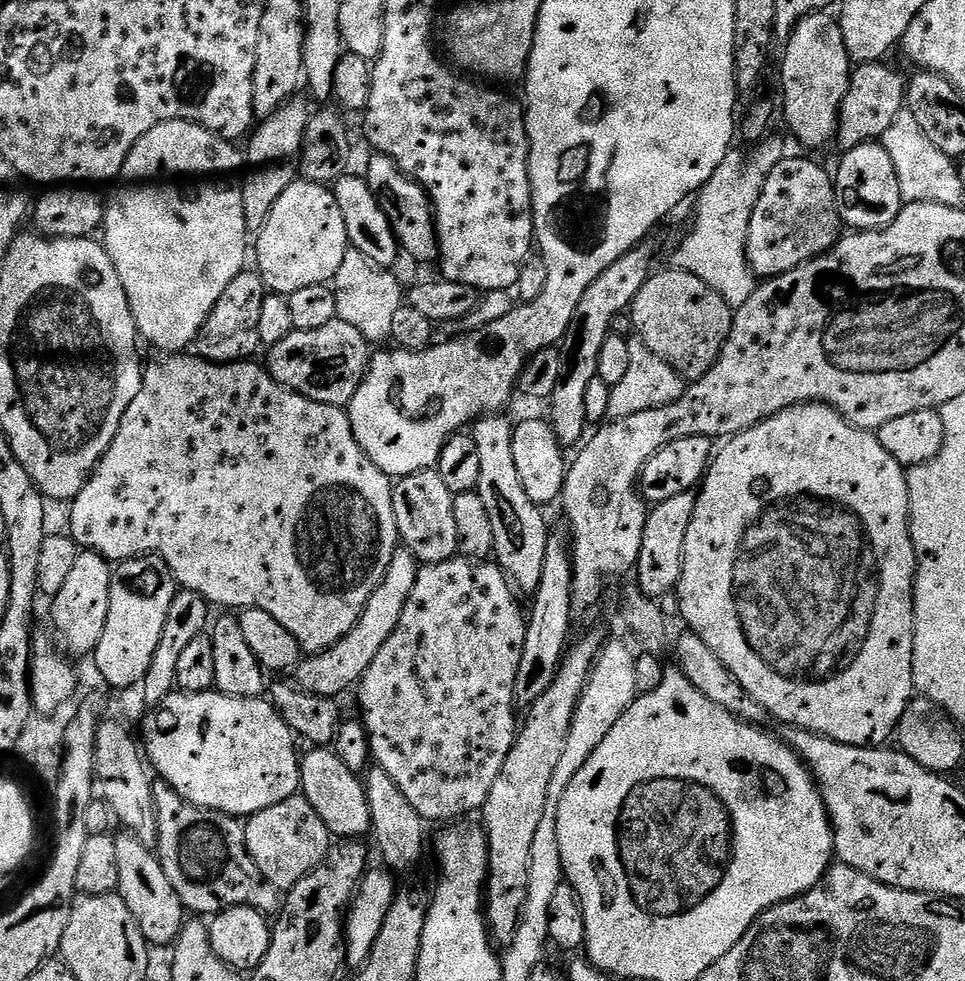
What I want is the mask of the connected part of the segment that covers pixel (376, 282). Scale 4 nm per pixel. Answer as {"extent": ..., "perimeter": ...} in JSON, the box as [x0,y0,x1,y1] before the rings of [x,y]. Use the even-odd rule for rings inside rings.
{"extent":[334,250,406,346],"perimeter":[[[351,250],[346,258],[342,258],[342,266],[338,266],[334,281],[337,317],[342,322],[350,322],[350,326],[354,326],[354,330],[358,330],[358,334],[362,334],[362,338],[366,338],[372,346],[384,346],[391,341],[394,313],[406,300],[405,289],[400,289],[400,280],[394,273],[370,262],[366,254]]]}

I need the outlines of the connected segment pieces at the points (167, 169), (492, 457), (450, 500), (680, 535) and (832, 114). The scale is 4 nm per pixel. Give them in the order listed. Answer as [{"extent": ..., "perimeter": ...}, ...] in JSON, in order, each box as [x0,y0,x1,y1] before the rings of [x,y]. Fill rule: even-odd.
[{"extent":[102,120,250,354],"perimeter":[[[171,120],[162,122],[154,126],[137,144],[130,150],[126,158],[124,168],[118,177],[115,185],[116,193],[112,200],[107,201],[104,210],[104,226],[102,229],[102,243],[104,249],[108,251],[110,262],[114,262],[114,270],[118,270],[118,278],[122,282],[122,290],[126,290],[126,298],[130,302],[132,317],[136,323],[136,331],[141,337],[144,336],[150,343],[164,354],[180,354],[191,349],[196,343],[197,336],[200,335],[202,326],[206,318],[210,318],[210,310],[214,310],[214,305],[218,298],[222,298],[226,286],[238,278],[238,274],[245,271],[244,259],[250,256],[250,233],[246,226],[246,214],[242,214],[242,184],[236,180],[236,171],[242,168],[242,152],[231,140],[223,140],[218,134],[206,130],[197,124],[191,124],[185,120]]]},{"extent":[470,414,550,594],"perimeter":[[[504,414],[481,416],[471,425],[470,435],[478,442],[482,473],[475,492],[482,498],[494,525],[495,563],[521,593],[531,594],[538,590],[538,582],[542,582],[542,561],[546,559],[550,527],[540,513],[543,512],[541,505],[530,502],[530,494],[522,486],[514,463],[513,427],[513,421],[508,421]]]},{"extent":[392,468,460,565],"perimeter":[[[435,468],[399,477],[392,486],[392,501],[403,547],[411,550],[421,565],[457,559],[460,539],[454,522],[454,494]]]},{"extent":[634,491,697,598],"perimeter":[[[690,491],[649,507],[646,526],[642,530],[642,550],[634,569],[635,585],[647,596],[665,598],[679,589],[686,550],[686,530],[690,530],[690,518],[694,518],[696,498],[697,493]]]},{"extent":[780,11,854,148],"perimeter":[[[827,11],[802,18],[783,45],[780,88],[784,91],[784,120],[800,144],[824,148],[835,141],[840,126],[840,107],[852,81],[854,62],[848,56],[839,19]]]}]

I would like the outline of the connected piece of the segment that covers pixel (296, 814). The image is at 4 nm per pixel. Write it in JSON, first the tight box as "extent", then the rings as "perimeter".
{"extent":[244,794,334,890],"perimeter":[[[302,794],[286,798],[286,802],[278,802],[278,806],[266,806],[266,810],[258,810],[258,814],[247,817],[244,824],[246,850],[250,850],[250,858],[254,858],[254,866],[278,890],[294,887],[306,874],[310,874],[328,857],[334,844],[334,837],[328,831],[326,822],[318,818],[314,806]]]}

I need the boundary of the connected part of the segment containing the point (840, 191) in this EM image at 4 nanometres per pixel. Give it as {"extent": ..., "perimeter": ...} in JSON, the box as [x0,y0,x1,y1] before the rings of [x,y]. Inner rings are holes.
{"extent":[834,142,905,232],"perimeter":[[[869,142],[849,148],[843,155],[836,172],[834,168],[841,221],[858,232],[877,232],[880,228],[888,228],[905,205],[902,190],[898,190],[898,170],[894,170],[890,154],[886,154],[883,143]]]}

